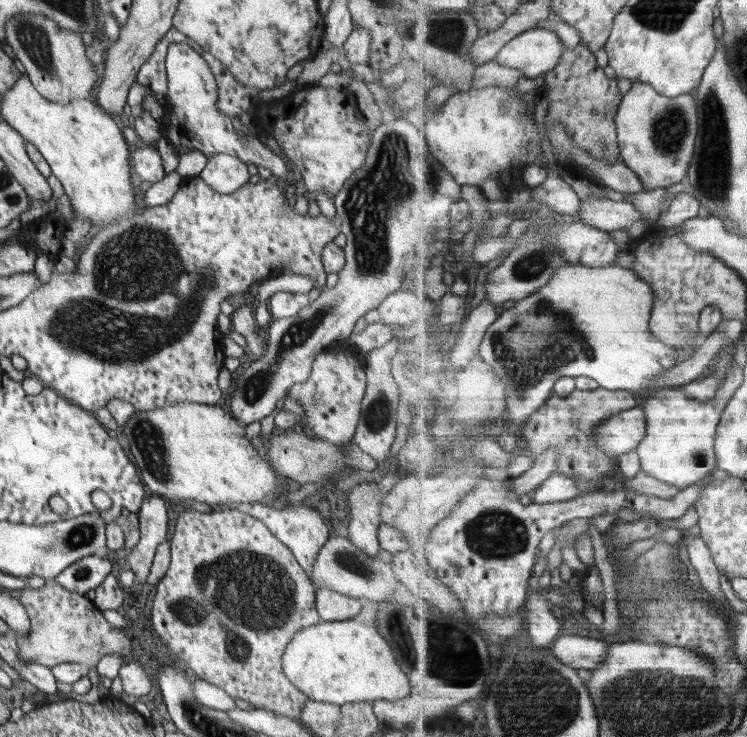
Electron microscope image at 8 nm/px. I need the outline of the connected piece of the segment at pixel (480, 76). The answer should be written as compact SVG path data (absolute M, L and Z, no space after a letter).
M494 60L481 65L475 80L475 88L488 86L519 86L519 83L527 76L526 71L503 65Z

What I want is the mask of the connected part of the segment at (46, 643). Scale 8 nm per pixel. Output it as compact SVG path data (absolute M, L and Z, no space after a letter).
M54 580L45 581L46 585L38 589L32 589L30 586L20 589L22 595L18 600L29 614L31 631L28 634L15 634L10 628L9 634L16 640L17 651L22 660L35 662L47 666L49 669L63 662L82 663L89 668L96 667L106 654L121 656L125 664L132 661L132 642L124 633L124 629L116 628L108 623L102 615L102 611L98 610L93 601L84 597L84 595L66 590L62 586L56 585Z

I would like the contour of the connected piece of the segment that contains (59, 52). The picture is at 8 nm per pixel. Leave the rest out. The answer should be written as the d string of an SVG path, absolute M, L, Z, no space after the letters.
M17 14L6 25L6 41L27 70L39 94L51 102L68 105L74 99L92 99L99 82L95 66L87 57L85 44L77 32L63 30L41 14Z

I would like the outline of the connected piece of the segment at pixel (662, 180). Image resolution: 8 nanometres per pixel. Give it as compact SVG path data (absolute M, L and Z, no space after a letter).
M635 81L630 91L625 95L625 101L617 116L619 141L621 142L625 161L643 178L647 190L666 189L672 184L688 180L701 131L699 101L689 93L679 97L666 96L654 85L642 81Z

